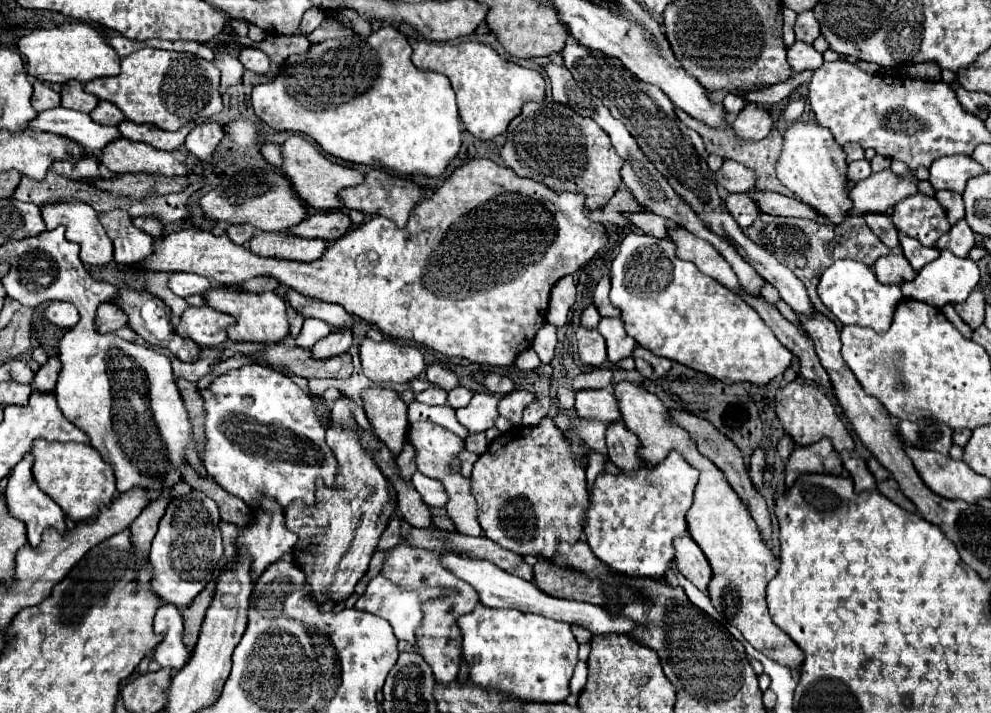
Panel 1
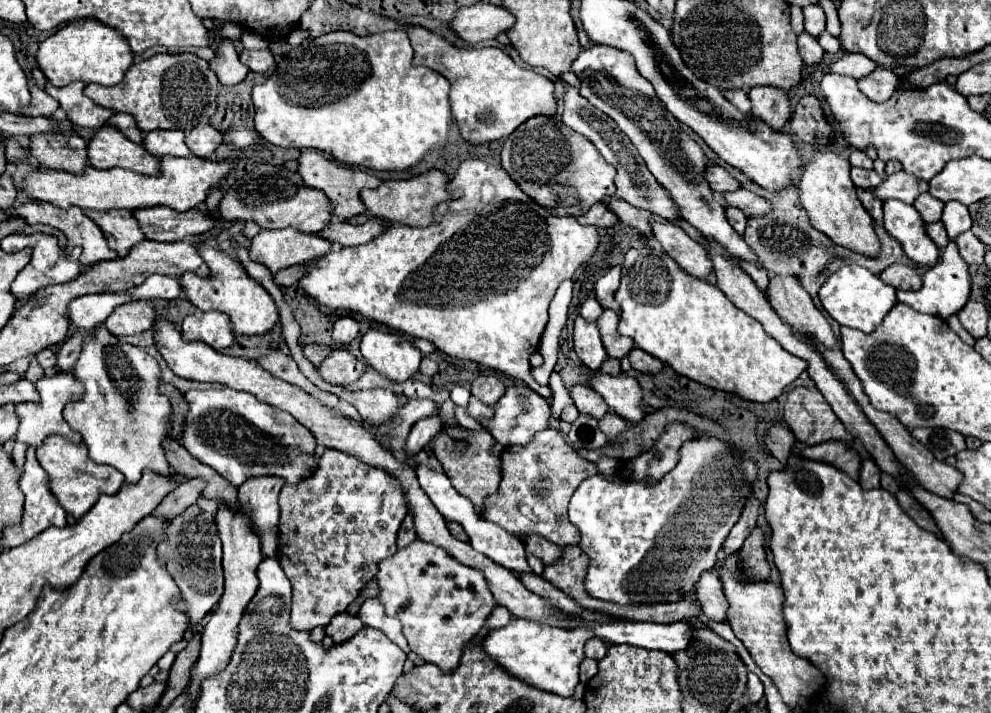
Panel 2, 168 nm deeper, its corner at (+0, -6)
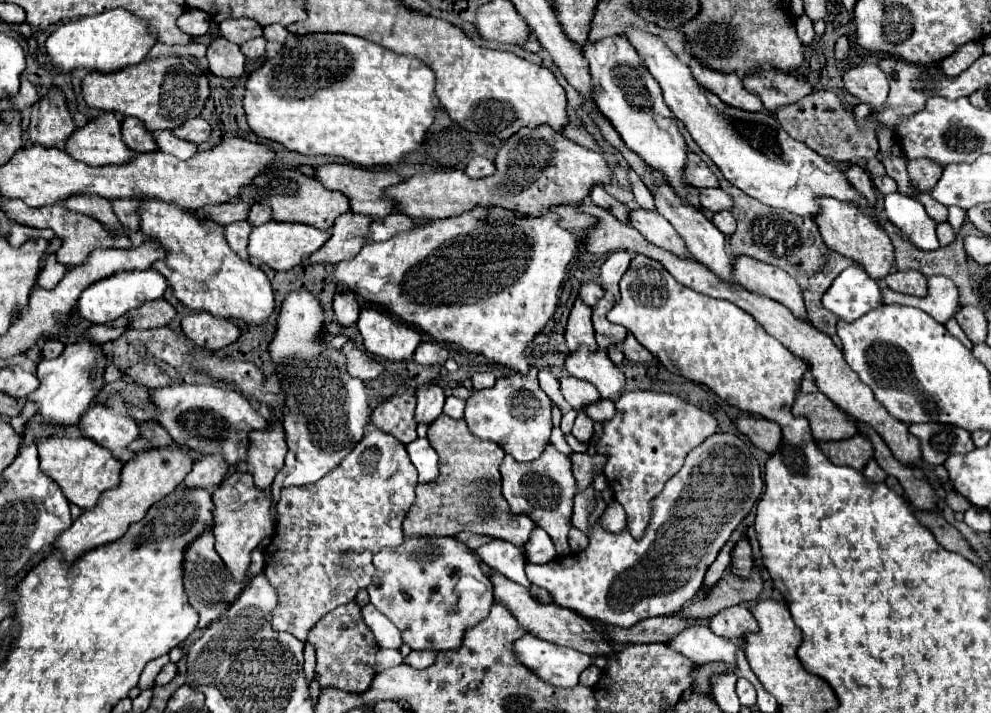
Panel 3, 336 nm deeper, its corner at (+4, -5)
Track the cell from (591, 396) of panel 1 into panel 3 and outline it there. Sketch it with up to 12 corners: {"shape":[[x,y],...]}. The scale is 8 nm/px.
{"shape":[[563,376],[561,394],[577,412],[601,400],[595,386]]}

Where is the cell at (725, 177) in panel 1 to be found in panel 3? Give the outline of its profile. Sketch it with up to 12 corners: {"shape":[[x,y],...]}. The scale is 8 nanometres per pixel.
{"shape":[[689,154],[685,182],[717,188],[717,176],[697,154]]}

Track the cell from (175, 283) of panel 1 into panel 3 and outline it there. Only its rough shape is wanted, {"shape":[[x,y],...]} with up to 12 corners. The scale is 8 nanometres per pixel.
{"shape":[[155,268],[91,284],[77,314],[107,324],[147,300],[163,298]]}

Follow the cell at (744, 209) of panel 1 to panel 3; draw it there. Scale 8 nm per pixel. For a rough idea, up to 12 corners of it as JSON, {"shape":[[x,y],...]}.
{"shape":[[727,210],[713,216],[713,224],[725,236],[735,232],[733,214]]}

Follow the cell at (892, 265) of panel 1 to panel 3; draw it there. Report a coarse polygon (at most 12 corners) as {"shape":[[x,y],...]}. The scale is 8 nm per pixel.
{"shape":[[915,270],[887,274],[895,292],[925,296],[927,278]]}

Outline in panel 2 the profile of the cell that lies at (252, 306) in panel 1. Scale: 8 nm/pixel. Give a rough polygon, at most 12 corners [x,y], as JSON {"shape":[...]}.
{"shape":[[199,243],[211,275],[183,273],[185,297],[227,313],[235,335],[277,323],[273,297],[219,247]]}

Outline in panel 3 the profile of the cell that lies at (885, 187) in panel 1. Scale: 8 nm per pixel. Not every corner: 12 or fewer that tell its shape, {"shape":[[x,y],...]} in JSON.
{"shape":[[911,160],[909,182],[931,192],[943,172],[933,160]]}

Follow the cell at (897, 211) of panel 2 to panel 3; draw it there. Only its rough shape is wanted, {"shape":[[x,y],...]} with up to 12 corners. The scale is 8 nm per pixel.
{"shape":[[887,194],[885,216],[915,248],[939,248],[937,222],[917,200]]}

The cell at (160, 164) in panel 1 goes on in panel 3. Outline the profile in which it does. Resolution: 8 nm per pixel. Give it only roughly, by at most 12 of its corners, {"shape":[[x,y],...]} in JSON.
{"shape":[[111,112],[77,128],[65,152],[91,166],[125,164],[123,144]]}

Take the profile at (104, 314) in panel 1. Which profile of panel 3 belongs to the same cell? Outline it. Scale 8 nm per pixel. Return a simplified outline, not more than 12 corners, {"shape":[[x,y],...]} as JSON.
{"shape":[[163,298],[127,312],[129,328],[165,326],[175,308]]}

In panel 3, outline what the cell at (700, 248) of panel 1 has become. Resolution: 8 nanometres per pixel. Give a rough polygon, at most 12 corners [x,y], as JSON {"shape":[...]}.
{"shape":[[639,208],[629,220],[649,242],[689,258],[683,238],[659,212]]}

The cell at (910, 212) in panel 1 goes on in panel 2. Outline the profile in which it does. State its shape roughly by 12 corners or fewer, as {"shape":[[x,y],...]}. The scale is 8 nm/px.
{"shape":[[941,221],[929,223],[927,233],[939,249],[947,247],[949,237]]}

